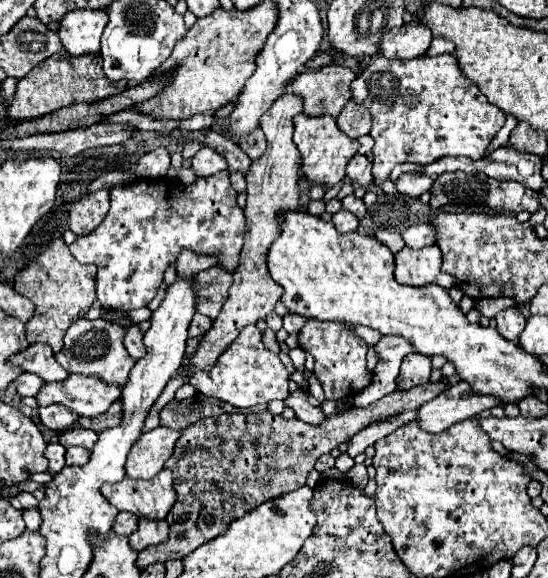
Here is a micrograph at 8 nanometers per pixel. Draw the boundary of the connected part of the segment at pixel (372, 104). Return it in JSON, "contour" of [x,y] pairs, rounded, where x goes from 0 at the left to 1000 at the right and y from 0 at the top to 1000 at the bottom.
{"contour":[[[805,93],[790,100],[765,97],[754,104],[706,104],[692,97],[644,138],[641,173],[662,180],[681,201],[681,218],[673,235],[684,242],[681,308],[684,308],[684,322],[692,325],[699,315],[710,311],[717,287],[728,280],[783,284],[808,270],[852,270],[859,277],[881,273],[896,239],[922,215],[922,197],[900,180],[892,180],[867,145],[845,135],[834,104],[823,93]]]}

